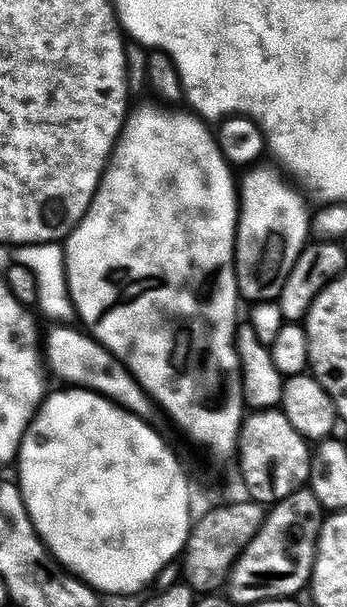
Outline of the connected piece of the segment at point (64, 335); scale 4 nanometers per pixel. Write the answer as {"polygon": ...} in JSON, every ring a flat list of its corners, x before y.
{"polygon":[[53,327,55,329,47,333,47,340,43,345,43,353,47,358,48,368,58,377,65,381,66,386,87,389,91,393,97,393,100,397,106,397,108,401,114,401,121,408,136,417,152,422,153,416,158,416,159,409,152,397,136,379,129,374,127,367,118,357,111,356,98,341,93,340,88,332,73,327]]}

